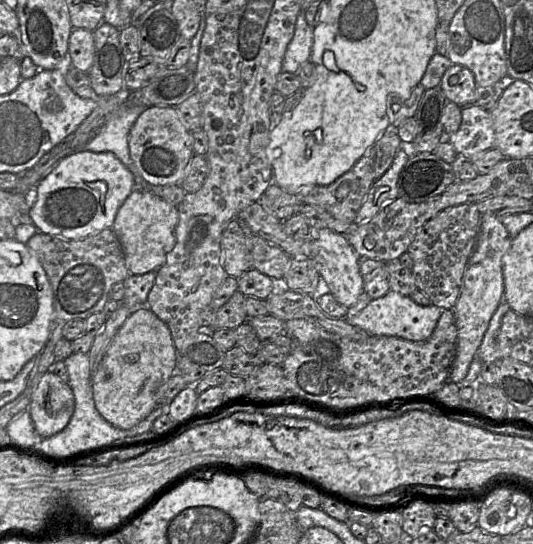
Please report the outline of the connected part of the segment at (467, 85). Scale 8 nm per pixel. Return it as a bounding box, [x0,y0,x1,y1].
[440,64,477,108]

